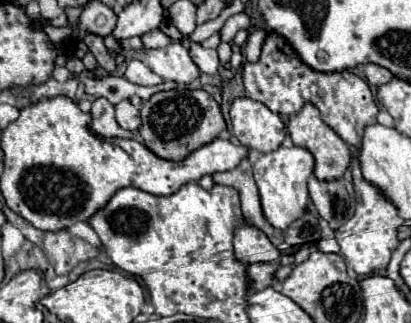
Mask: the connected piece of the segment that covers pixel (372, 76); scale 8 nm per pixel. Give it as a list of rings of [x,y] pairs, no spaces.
[[[366,64],[366,66],[364,66],[364,74],[366,74],[368,82],[374,84],[374,86],[382,86],[382,84],[386,84],[388,80],[394,78],[390,70],[386,70],[386,68],[378,66],[378,64]]]

